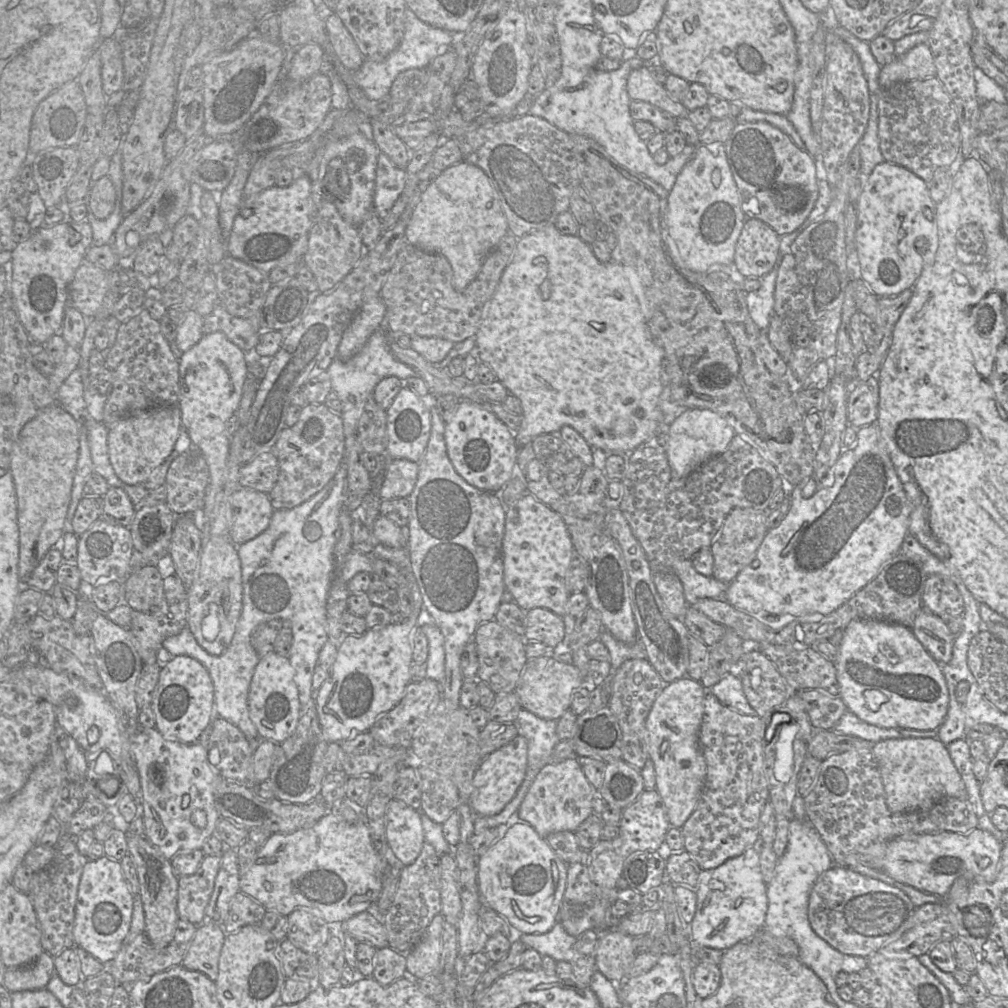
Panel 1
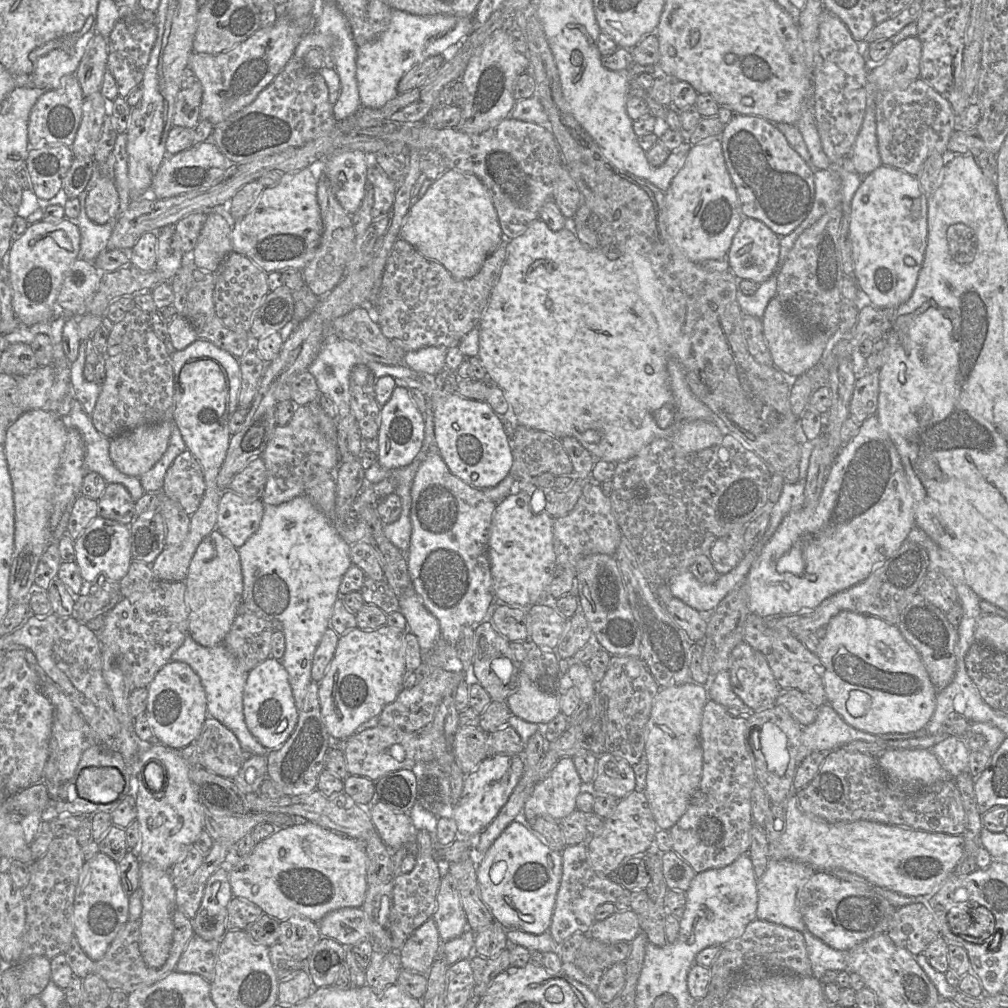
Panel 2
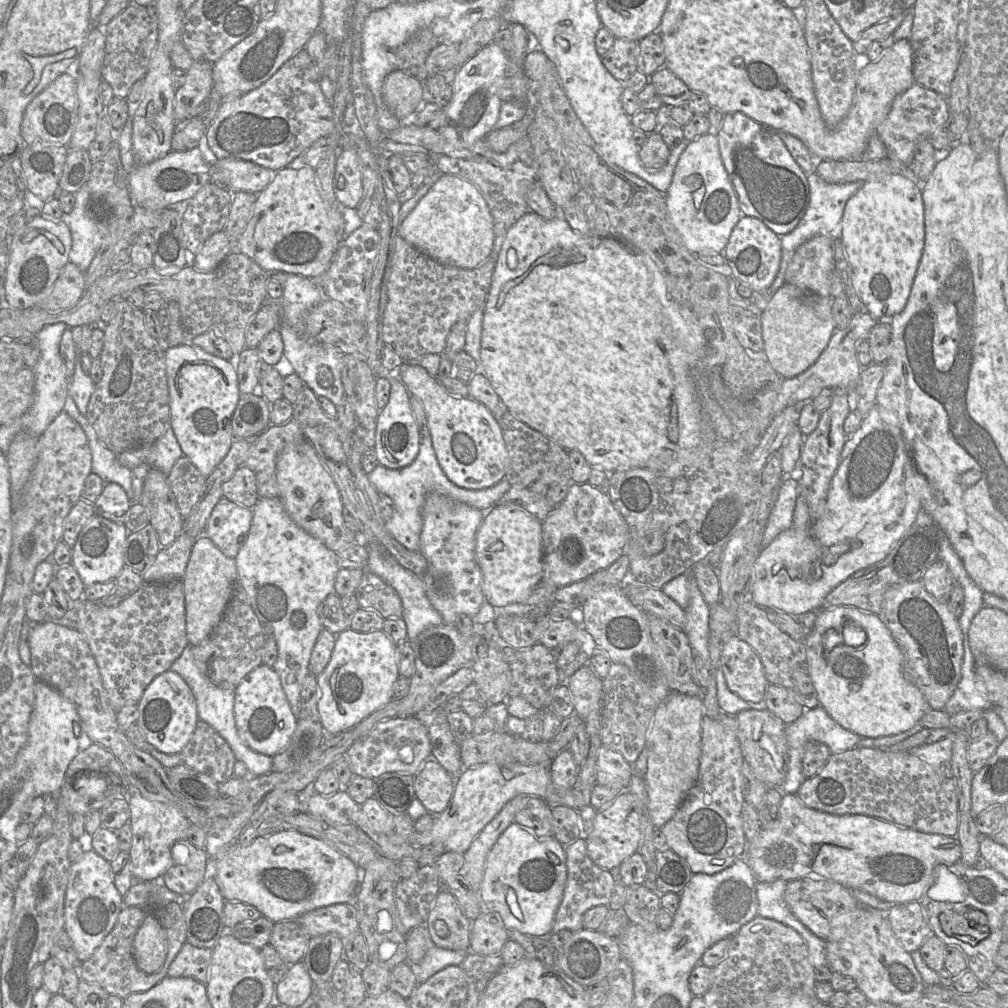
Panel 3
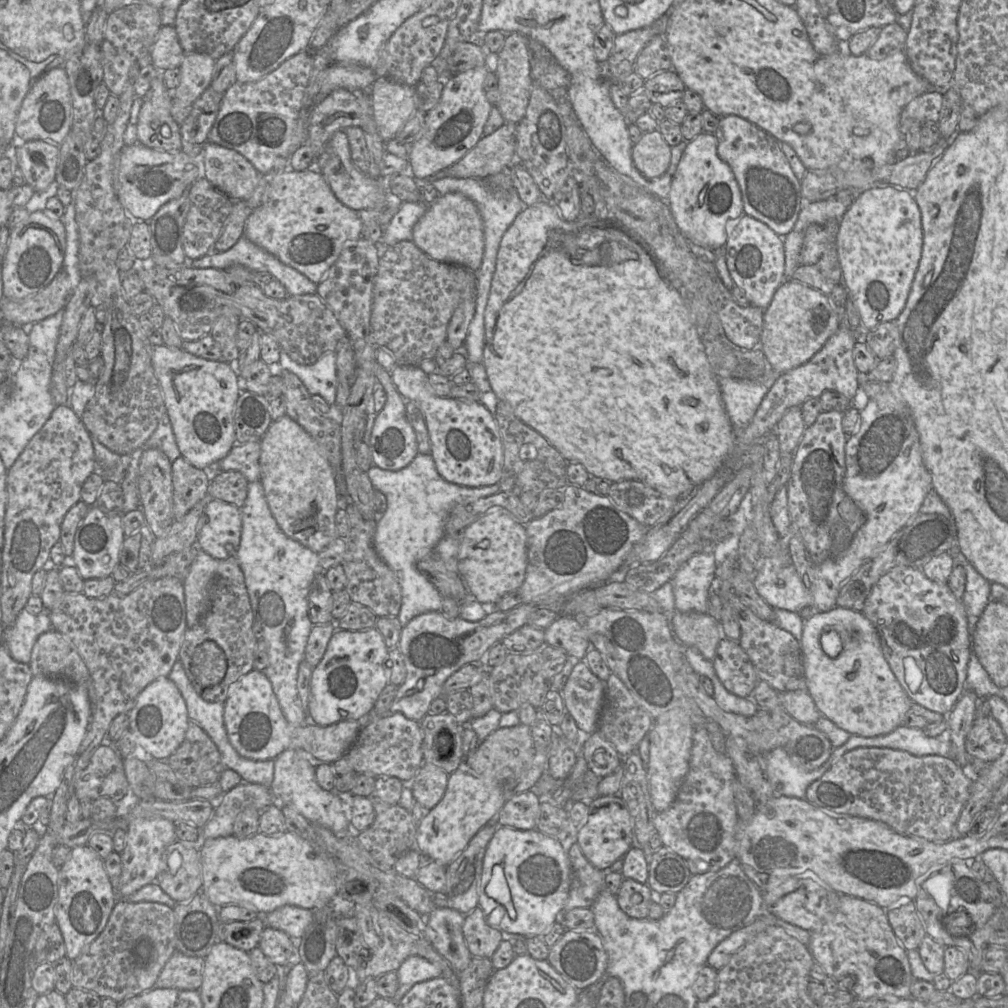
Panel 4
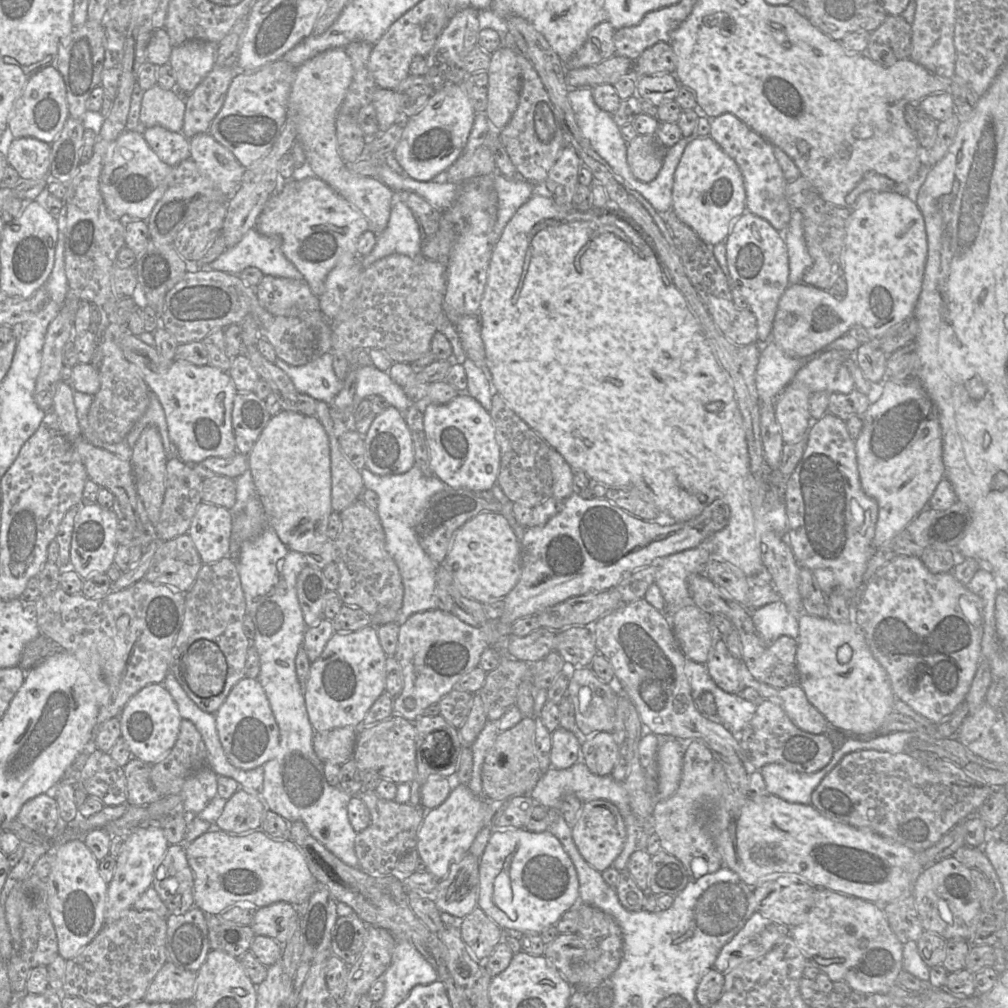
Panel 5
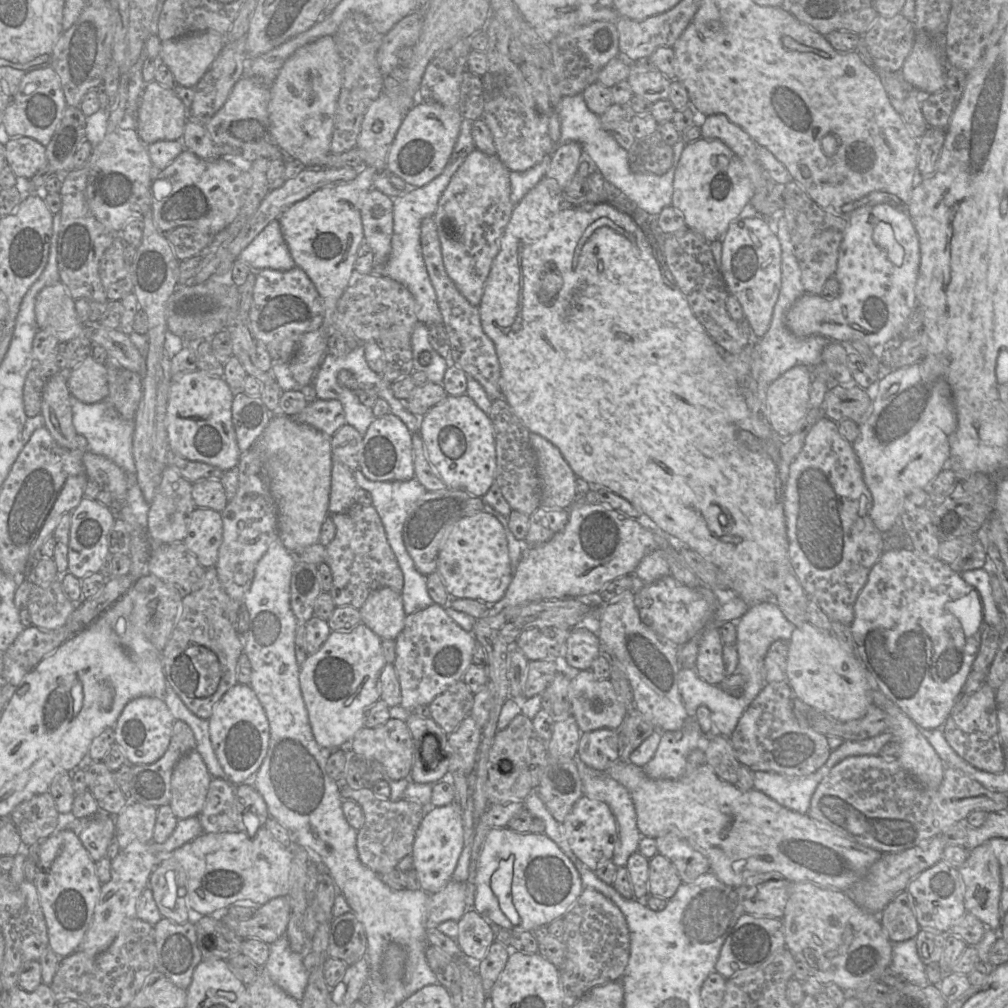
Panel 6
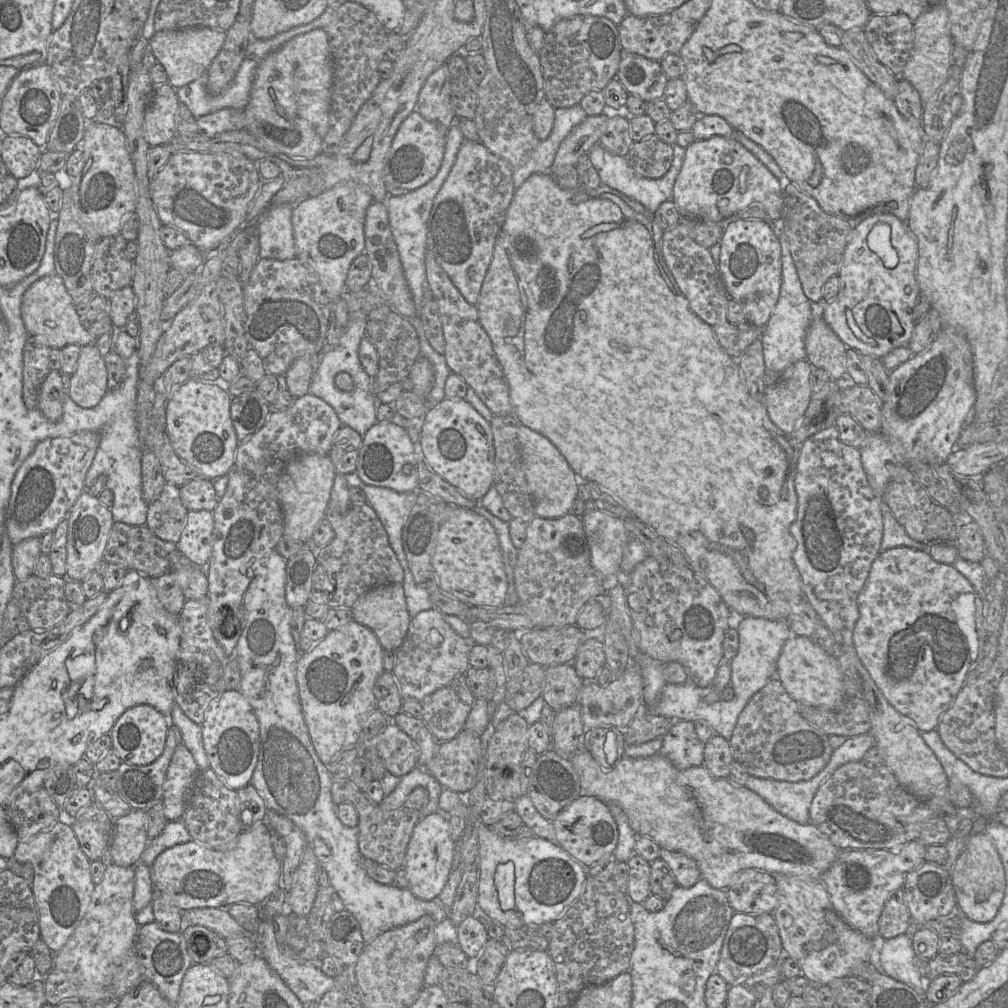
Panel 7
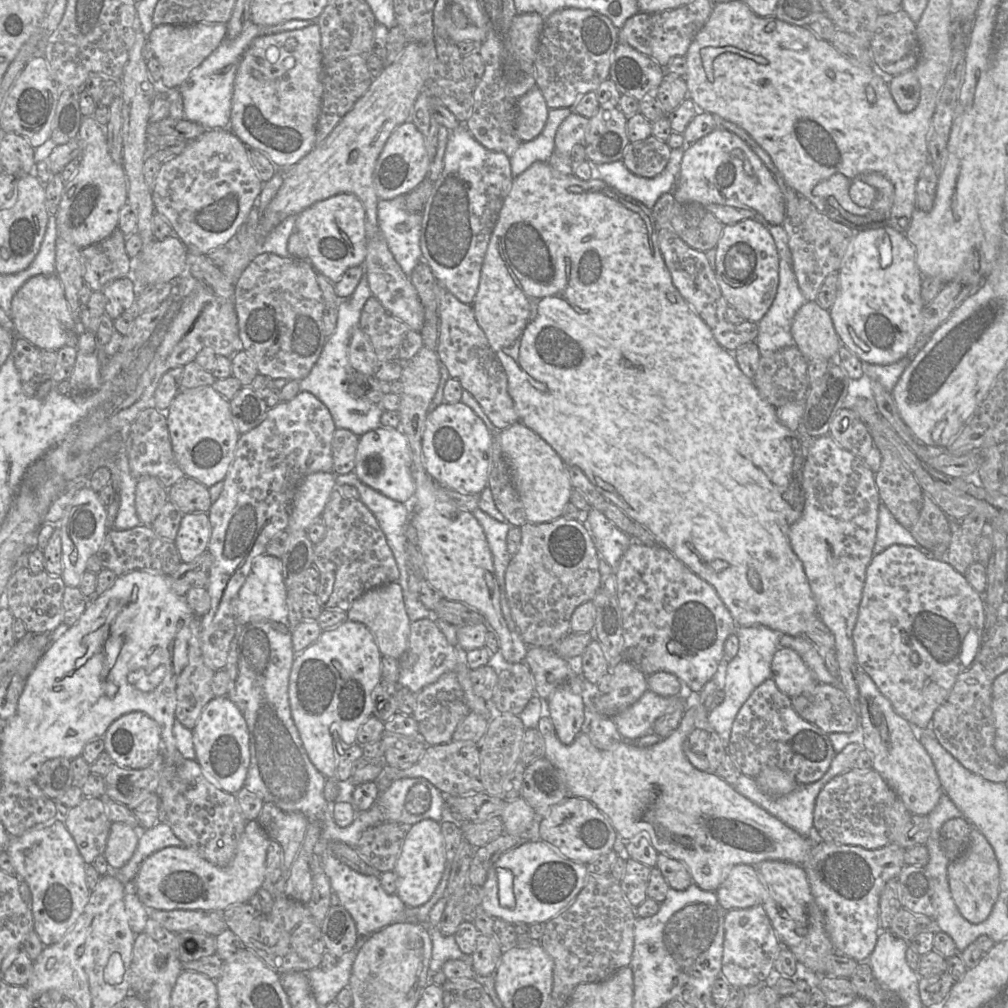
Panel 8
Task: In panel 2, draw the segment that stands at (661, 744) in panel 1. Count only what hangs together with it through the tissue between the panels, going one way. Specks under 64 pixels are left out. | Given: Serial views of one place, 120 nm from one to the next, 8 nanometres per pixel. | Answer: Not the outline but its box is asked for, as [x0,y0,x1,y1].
[644,681,708,830]

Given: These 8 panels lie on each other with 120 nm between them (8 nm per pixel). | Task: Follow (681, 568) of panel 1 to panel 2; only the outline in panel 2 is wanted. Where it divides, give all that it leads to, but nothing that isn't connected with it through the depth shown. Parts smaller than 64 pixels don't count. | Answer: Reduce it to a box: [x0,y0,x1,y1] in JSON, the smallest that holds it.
[668,550,753,615]

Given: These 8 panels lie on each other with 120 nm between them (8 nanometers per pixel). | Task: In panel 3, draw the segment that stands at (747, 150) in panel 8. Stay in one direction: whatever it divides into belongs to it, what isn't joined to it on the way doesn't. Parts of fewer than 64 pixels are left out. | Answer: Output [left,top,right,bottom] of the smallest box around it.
[666,131,744,252]

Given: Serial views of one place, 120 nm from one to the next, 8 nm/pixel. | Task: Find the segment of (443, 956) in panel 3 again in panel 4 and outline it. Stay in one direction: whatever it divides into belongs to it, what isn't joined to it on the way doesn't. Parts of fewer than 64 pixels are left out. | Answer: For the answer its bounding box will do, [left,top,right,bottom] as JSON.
[393,955,443,1002]

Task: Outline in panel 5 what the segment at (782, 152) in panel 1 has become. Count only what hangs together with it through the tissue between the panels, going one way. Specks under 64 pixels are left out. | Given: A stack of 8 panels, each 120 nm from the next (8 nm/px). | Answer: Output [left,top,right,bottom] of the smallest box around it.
[709,113,792,231]

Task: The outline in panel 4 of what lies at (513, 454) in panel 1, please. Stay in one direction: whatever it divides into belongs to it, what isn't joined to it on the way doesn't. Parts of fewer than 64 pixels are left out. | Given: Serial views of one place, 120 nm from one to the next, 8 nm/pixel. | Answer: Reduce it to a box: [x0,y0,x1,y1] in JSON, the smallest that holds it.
[391,365,503,487]

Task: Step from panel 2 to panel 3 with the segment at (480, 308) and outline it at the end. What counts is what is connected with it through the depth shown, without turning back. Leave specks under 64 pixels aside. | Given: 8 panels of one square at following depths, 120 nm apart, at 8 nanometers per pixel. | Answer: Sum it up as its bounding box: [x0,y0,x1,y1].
[383,236,497,362]

